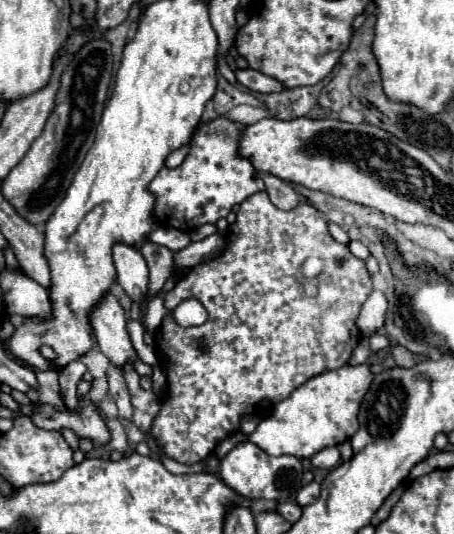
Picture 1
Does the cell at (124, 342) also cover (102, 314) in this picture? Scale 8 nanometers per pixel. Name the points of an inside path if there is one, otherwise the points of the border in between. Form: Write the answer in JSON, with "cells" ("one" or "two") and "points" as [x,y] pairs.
{"cells":"one","points":[[106,317]]}

